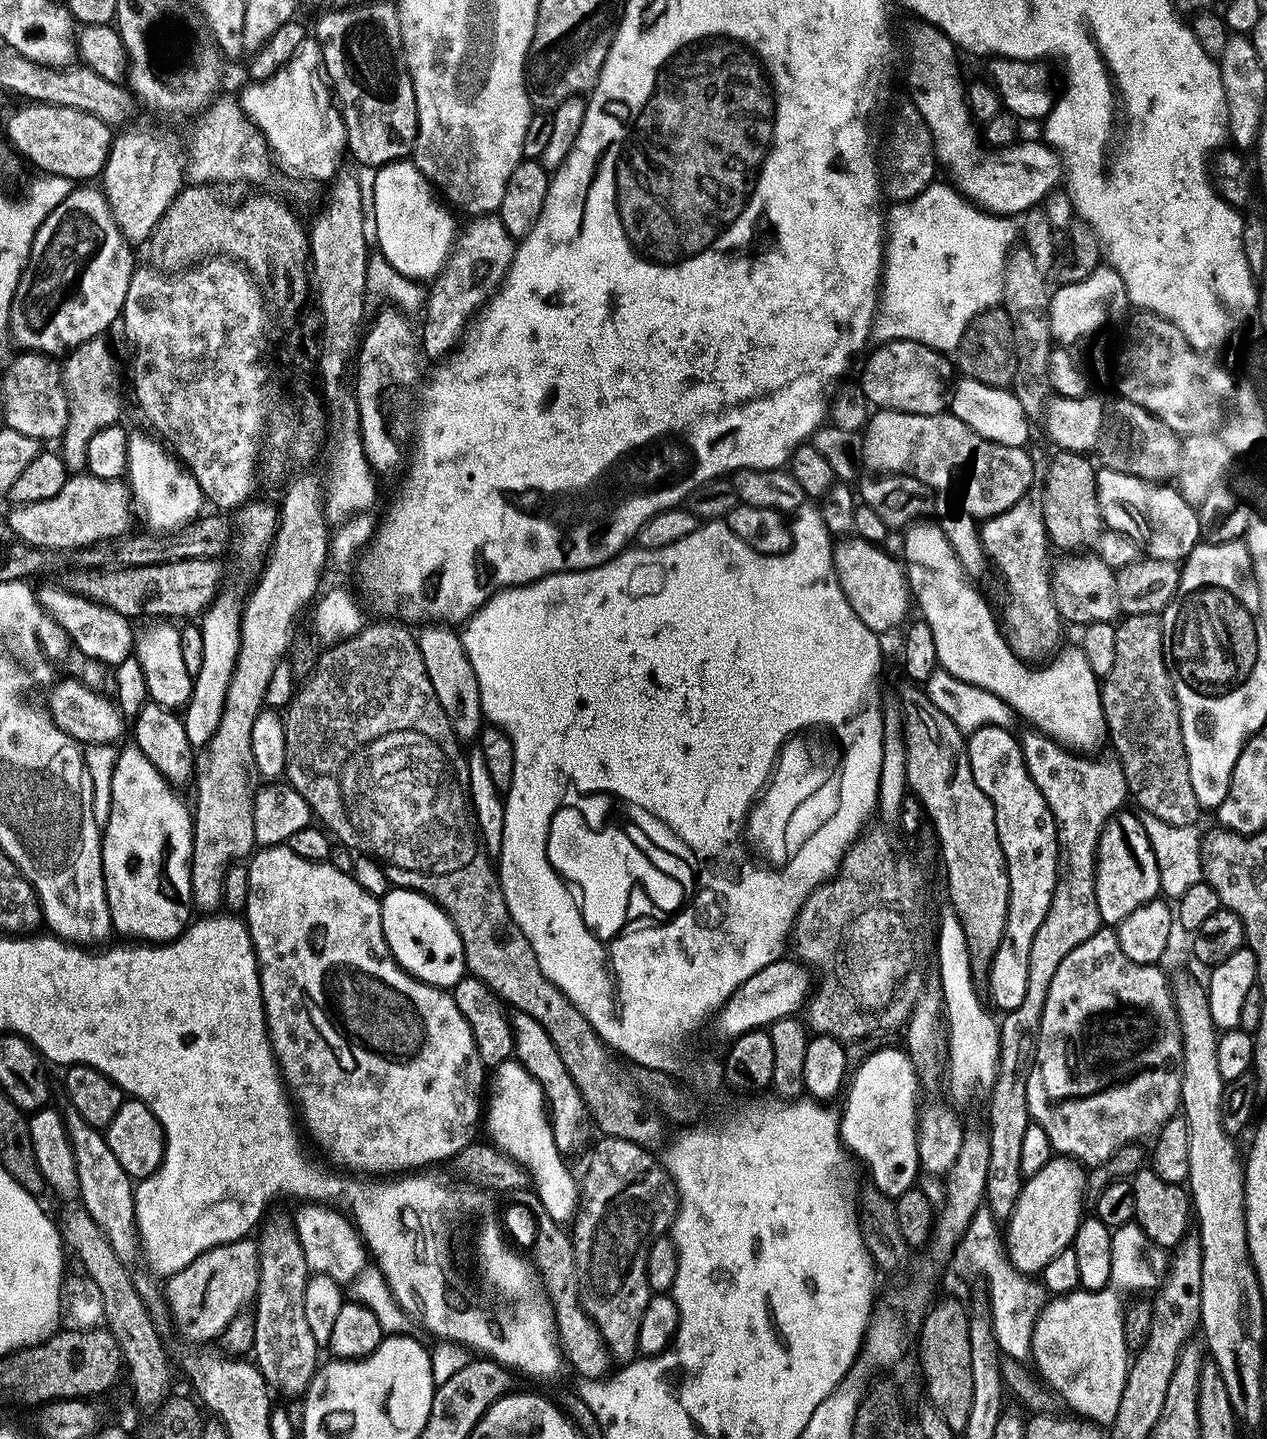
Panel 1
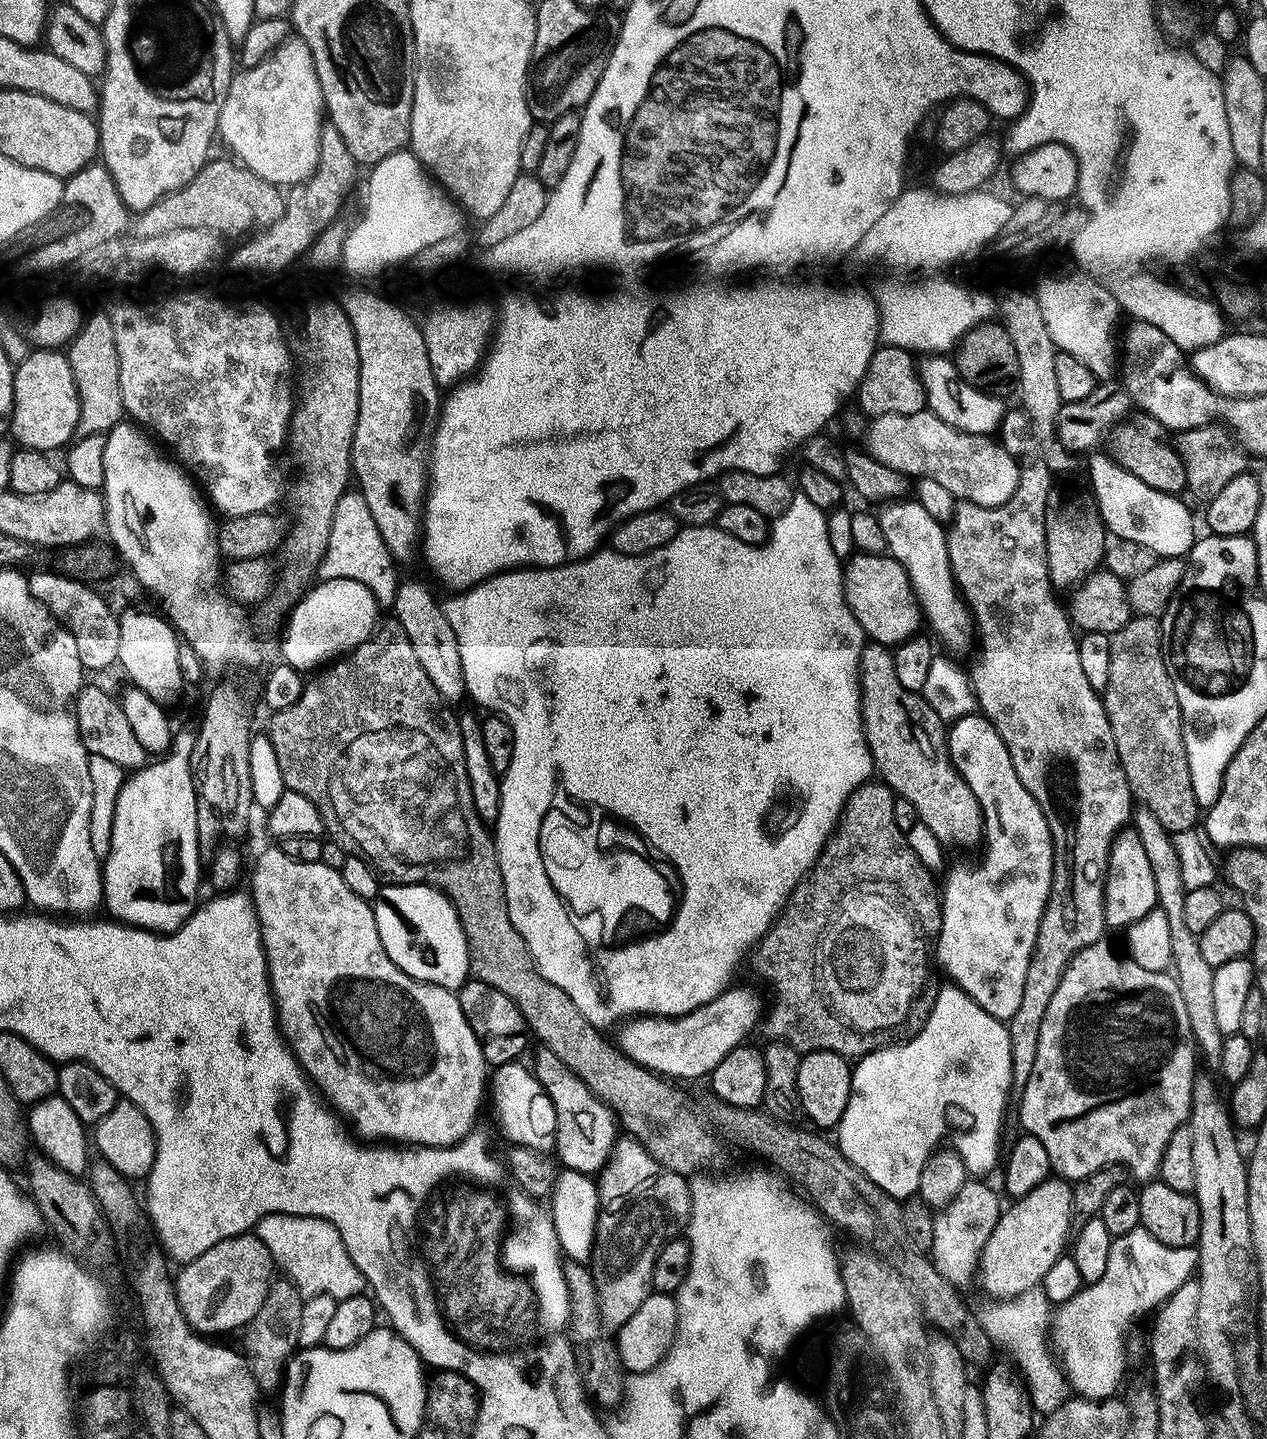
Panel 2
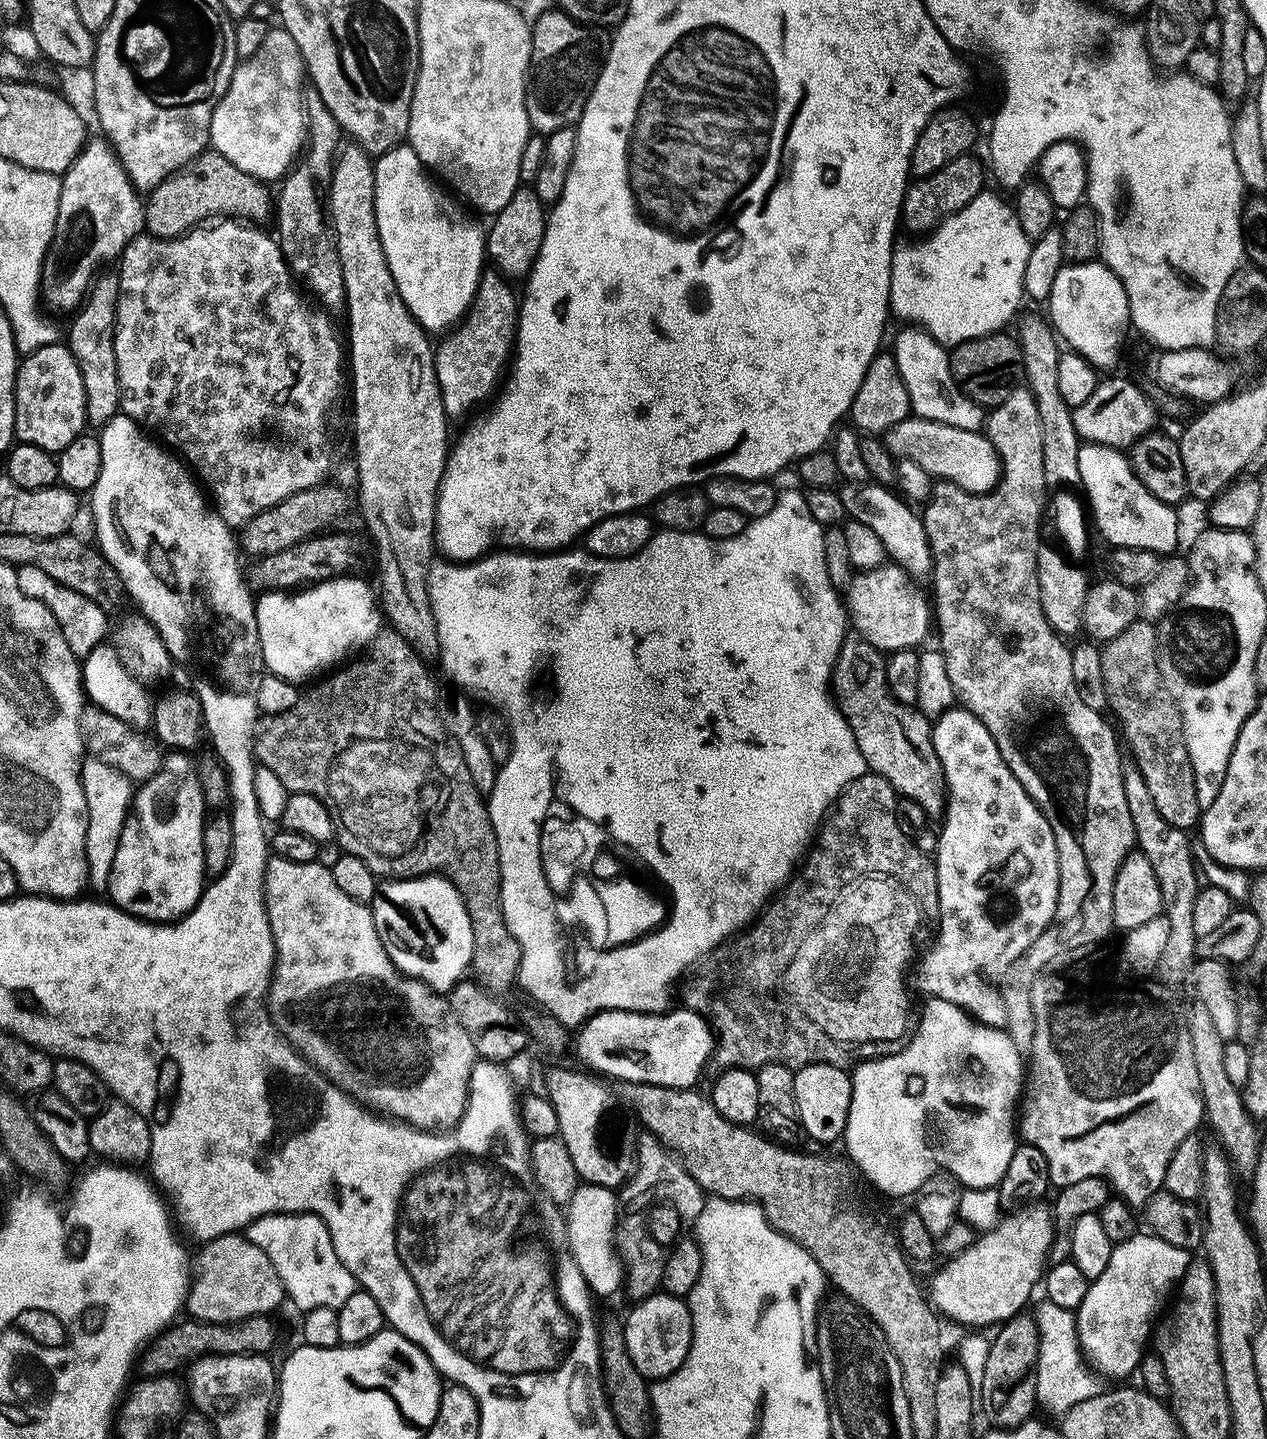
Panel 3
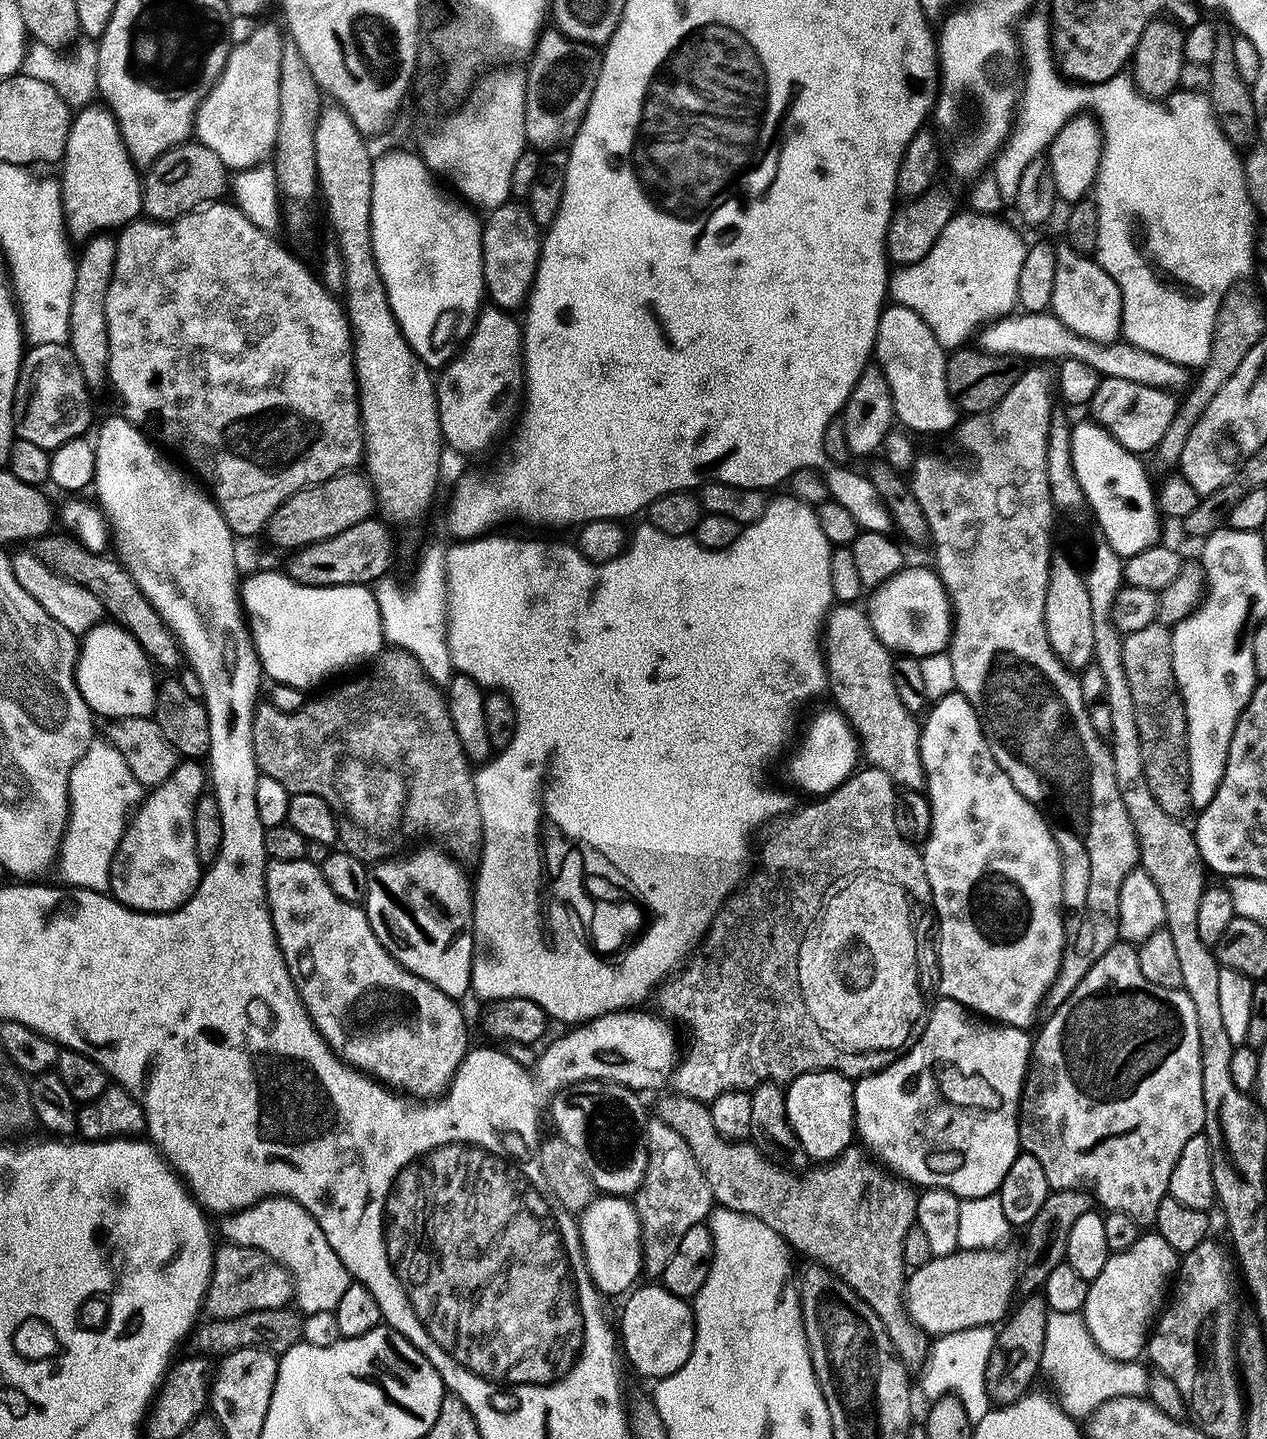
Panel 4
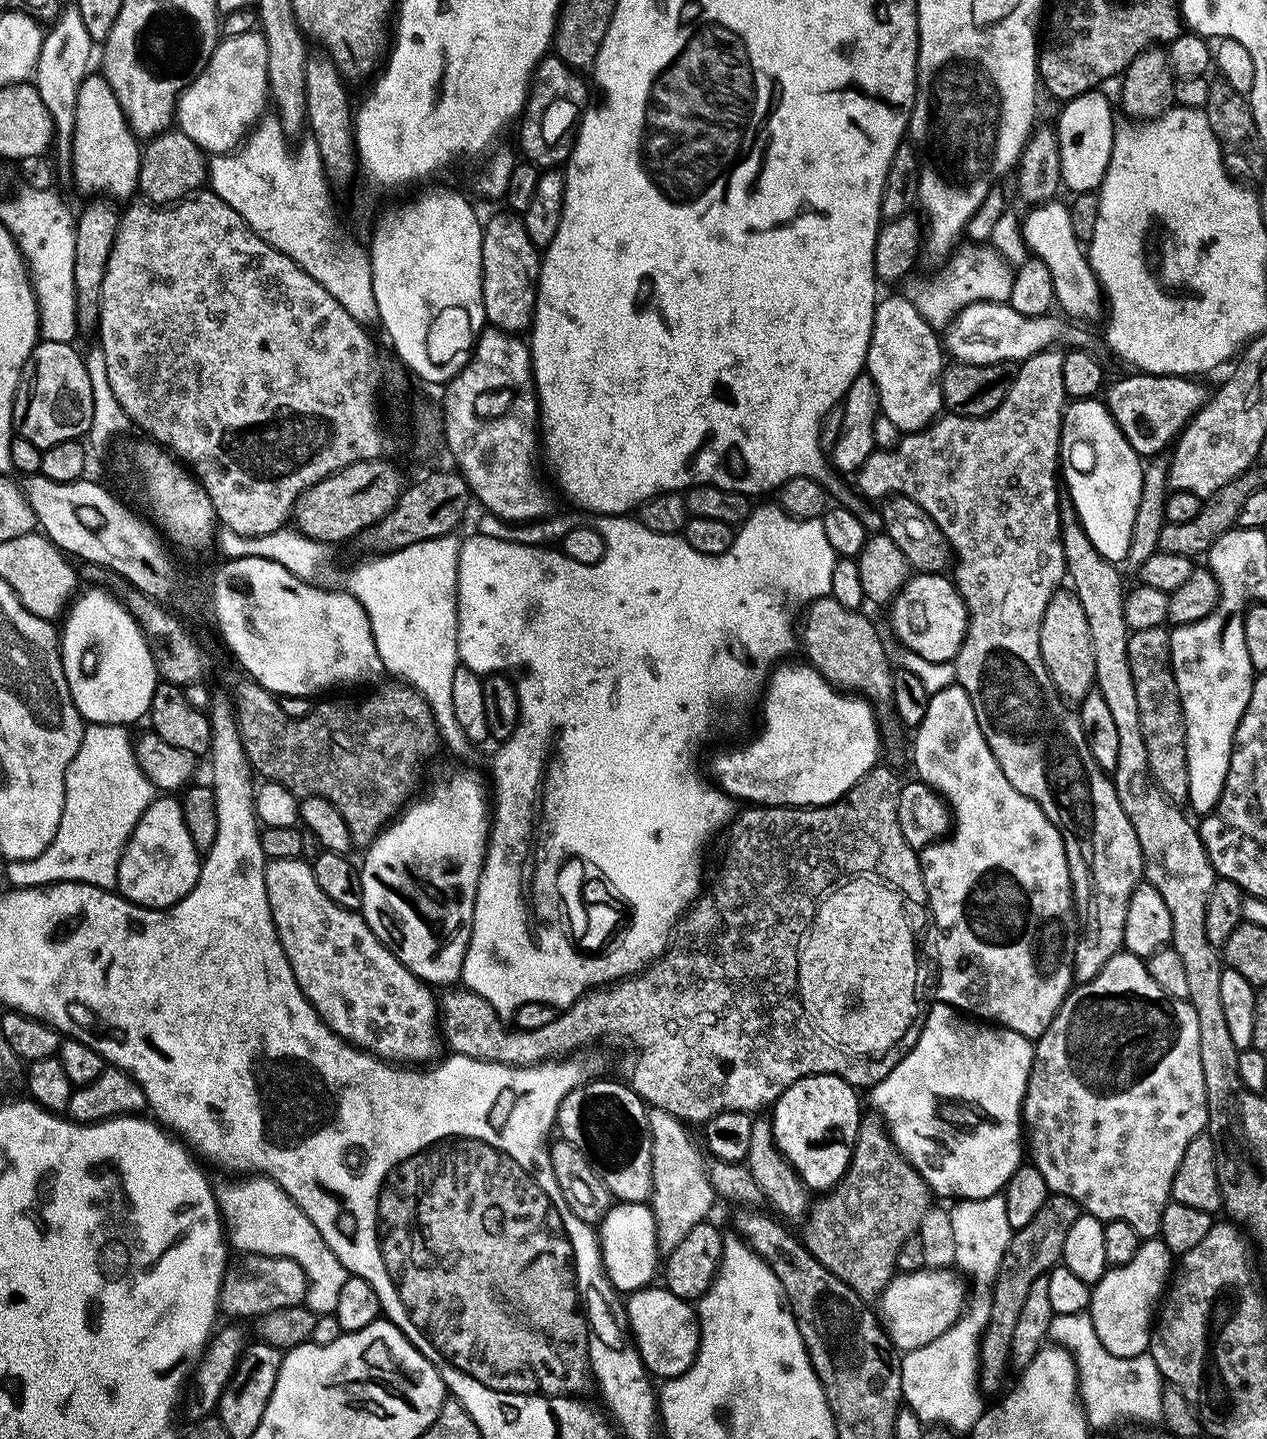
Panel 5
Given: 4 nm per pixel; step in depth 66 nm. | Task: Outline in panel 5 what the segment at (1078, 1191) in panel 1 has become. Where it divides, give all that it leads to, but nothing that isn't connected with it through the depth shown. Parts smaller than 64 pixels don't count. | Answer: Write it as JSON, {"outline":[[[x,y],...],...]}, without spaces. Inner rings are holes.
{"outline":[[[925,1266],[917,1272],[902,1272],[893,1276],[878,1297],[878,1316],[891,1347],[897,1353],[905,1354],[926,1346],[948,1330],[965,1311],[966,1284],[964,1288],[963,1283],[965,1281],[955,1271],[947,1268]]]}

